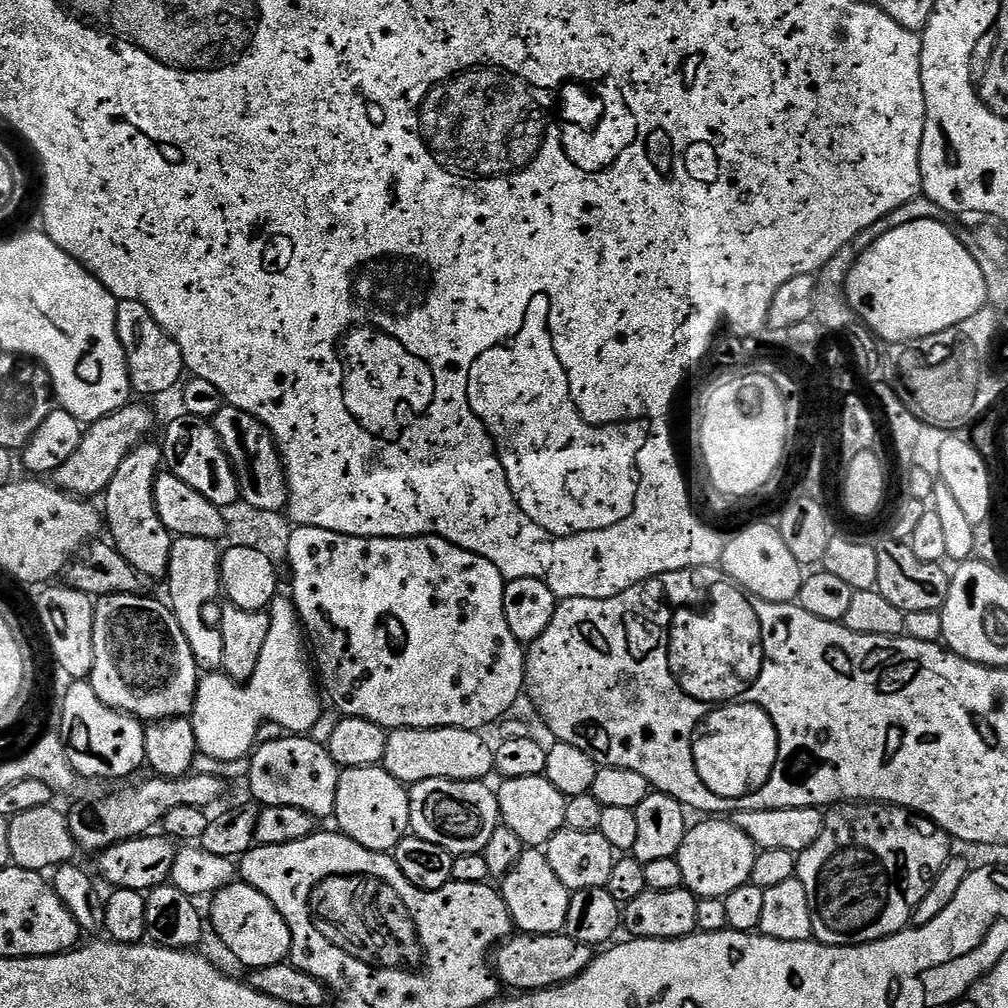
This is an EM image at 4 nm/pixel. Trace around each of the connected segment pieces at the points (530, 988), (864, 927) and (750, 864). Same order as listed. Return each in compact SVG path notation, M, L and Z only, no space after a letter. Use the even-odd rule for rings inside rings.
M516 934L499 945L494 952L494 970L505 985L517 993L540 992L544 988L556 988L559 984L569 984L575 976L580 976L592 965L593 945L578 942L567 934L555 936L534 936Z
M845 802L829 807L818 842L796 858L796 879L806 886L812 903L812 935L819 943L843 948L872 944L913 923L916 907L928 896L936 875L952 856L953 841L927 816L879 802Z
M704 818L701 824L693 823L684 834L684 841L676 851L674 864L680 867L683 887L705 901L728 896L738 886L752 879L758 851L756 844L728 818Z

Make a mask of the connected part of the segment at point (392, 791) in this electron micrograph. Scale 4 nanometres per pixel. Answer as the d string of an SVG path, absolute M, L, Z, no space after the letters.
M382 766L346 768L340 773L335 827L366 850L391 853L410 832L409 789Z

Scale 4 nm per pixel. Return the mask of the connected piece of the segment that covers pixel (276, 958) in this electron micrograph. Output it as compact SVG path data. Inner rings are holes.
M243 887L234 889L220 904L220 924L224 927L224 936L246 963L271 970L291 957L292 931L282 914L278 914L278 906L270 893L261 888Z

